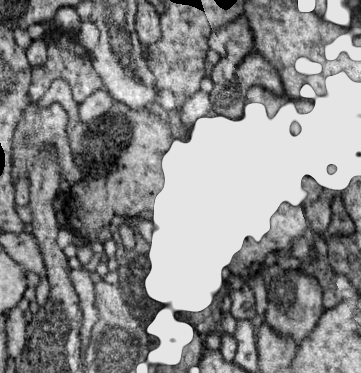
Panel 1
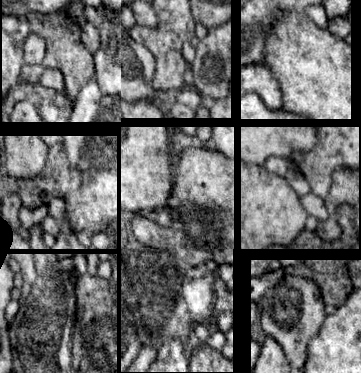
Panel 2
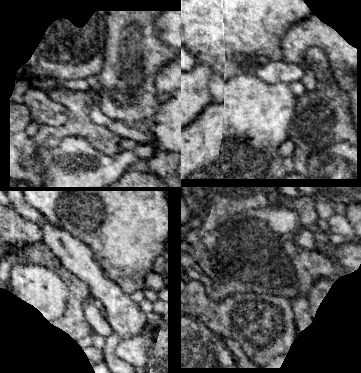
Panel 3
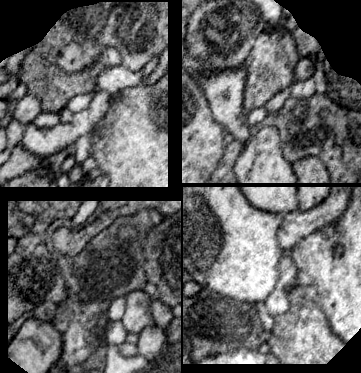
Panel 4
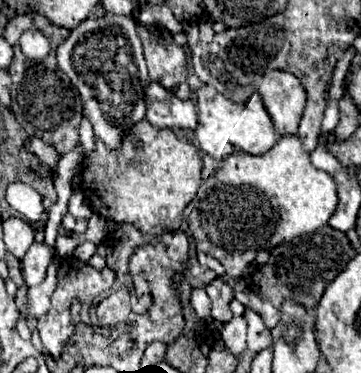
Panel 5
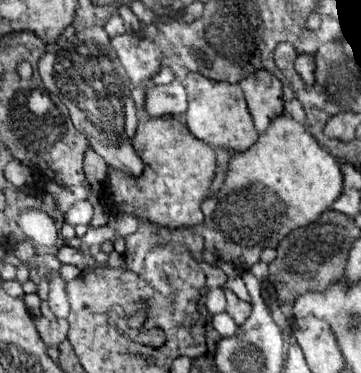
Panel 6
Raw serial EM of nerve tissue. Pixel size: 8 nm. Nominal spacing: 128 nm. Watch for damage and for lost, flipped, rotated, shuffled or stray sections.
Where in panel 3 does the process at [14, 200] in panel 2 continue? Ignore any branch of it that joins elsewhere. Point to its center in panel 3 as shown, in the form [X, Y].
[95, 355]

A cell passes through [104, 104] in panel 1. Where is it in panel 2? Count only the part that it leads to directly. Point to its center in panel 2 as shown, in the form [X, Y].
[86, 107]

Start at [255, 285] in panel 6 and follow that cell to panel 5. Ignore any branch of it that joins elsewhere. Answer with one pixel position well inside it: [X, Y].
[233, 333]

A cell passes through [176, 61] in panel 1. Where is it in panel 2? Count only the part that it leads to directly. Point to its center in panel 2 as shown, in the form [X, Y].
[176, 22]

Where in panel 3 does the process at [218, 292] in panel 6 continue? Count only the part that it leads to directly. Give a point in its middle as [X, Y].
[304, 239]

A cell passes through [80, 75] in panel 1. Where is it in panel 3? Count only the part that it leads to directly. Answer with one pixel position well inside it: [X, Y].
[6, 228]

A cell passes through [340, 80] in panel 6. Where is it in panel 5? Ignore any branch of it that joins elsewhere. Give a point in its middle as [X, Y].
[349, 119]

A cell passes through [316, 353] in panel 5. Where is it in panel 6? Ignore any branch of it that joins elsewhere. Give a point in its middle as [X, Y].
[315, 338]

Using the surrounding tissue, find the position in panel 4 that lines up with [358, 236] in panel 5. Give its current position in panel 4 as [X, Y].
[269, 337]

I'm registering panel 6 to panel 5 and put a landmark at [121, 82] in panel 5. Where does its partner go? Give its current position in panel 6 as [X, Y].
[104, 86]

